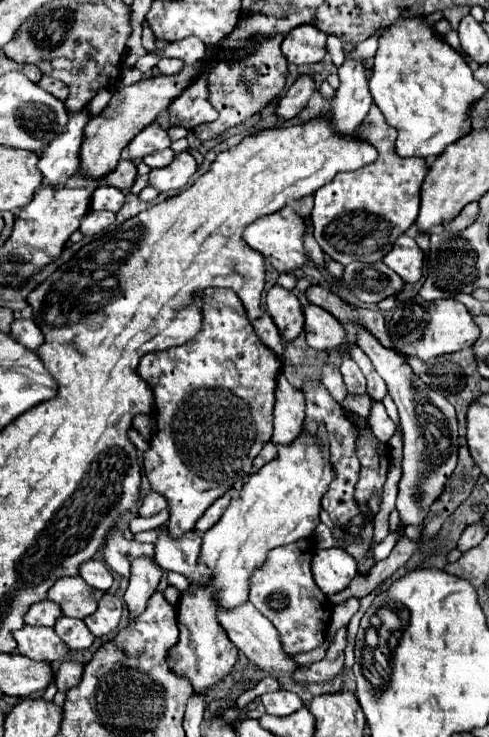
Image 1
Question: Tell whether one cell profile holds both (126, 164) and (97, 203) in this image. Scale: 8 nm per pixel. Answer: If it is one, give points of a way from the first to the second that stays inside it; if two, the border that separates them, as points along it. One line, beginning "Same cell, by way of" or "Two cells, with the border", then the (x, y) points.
Two cells, with the border (101, 181), (106, 185), (116, 187), (116, 189), (120, 189), (120, 191), (126, 193)

